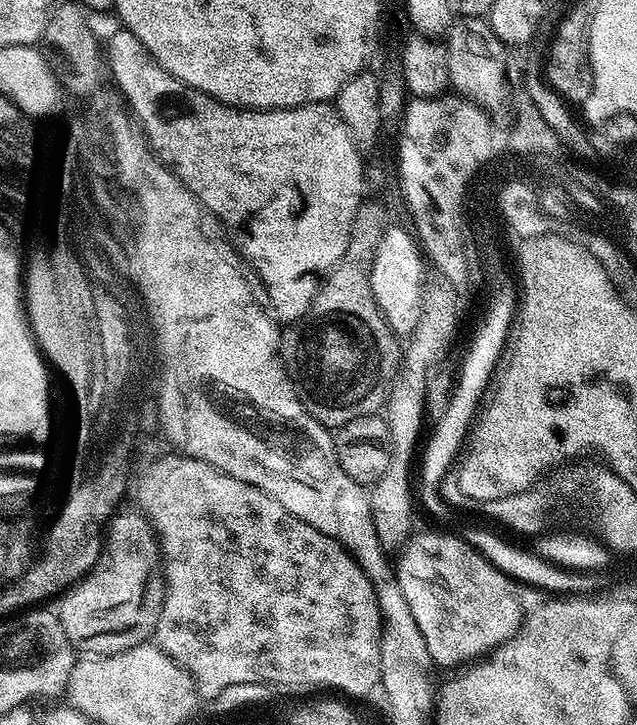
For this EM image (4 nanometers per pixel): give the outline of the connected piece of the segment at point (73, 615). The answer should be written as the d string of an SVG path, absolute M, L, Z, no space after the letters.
M136 510L131 516L120 517L115 522L112 530L106 533L99 563L87 576L68 588L58 602L62 628L66 630L73 649L81 653L93 657L117 655L153 639L164 605L164 562L156 529L143 511Z

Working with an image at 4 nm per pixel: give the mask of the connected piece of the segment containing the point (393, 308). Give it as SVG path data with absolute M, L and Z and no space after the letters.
M389 226L384 231L382 242L376 251L372 267L372 289L374 298L391 326L397 334L410 334L418 326L420 305L424 302L424 277L426 260L417 237L407 227Z

